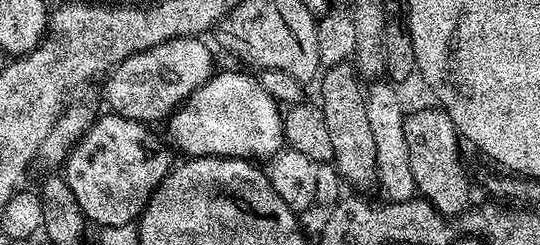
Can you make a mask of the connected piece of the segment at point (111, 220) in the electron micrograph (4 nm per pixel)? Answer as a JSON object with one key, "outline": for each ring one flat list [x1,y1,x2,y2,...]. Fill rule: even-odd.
{"outline":[[106,114,94,121,91,127,83,133,81,139,75,142,65,161,65,179,69,190,73,190,73,198,81,206,84,217,92,225,103,224,104,229,134,225,143,214,151,200,151,195,159,189,159,184,165,179,173,167,173,152,165,146,164,141,154,136,148,125,140,124,138,120,121,118,114,114]]}

